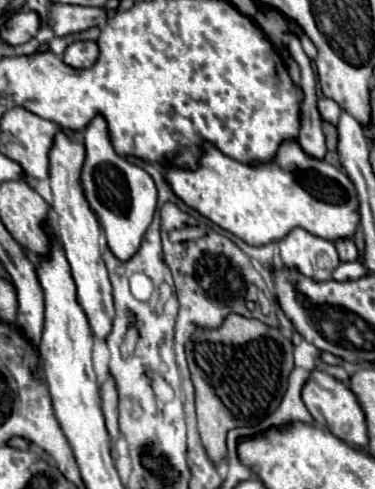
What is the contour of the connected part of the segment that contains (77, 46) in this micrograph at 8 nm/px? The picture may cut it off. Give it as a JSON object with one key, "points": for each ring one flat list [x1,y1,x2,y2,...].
{"points":[[76,41,76,43,68,45,68,49,64,51,64,57,62,57,62,61,66,65,72,65,76,69,92,67,96,59,98,59,96,41]]}

